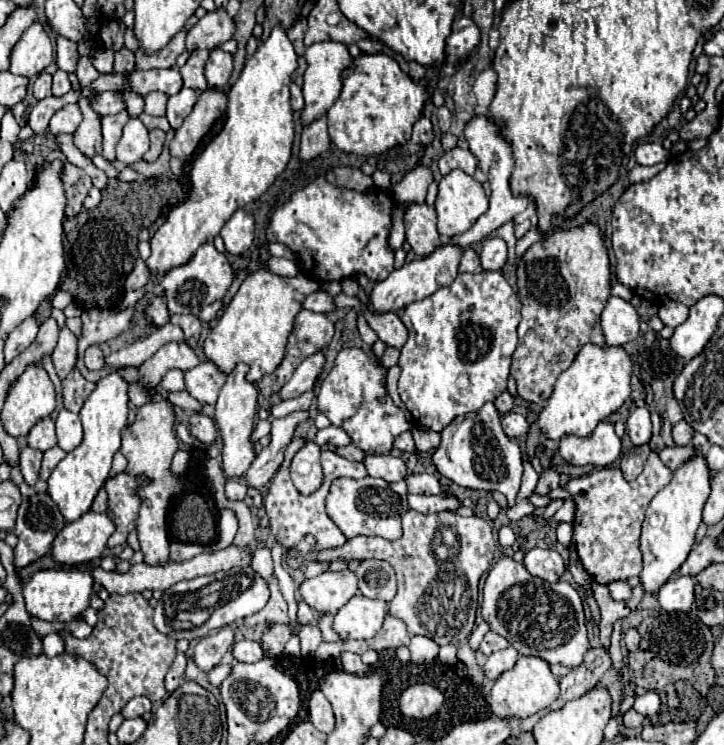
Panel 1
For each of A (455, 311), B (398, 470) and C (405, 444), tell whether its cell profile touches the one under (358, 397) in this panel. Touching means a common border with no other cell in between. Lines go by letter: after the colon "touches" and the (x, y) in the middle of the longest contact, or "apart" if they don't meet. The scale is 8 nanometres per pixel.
A: touches (410, 415)
B: touches (380, 454)
C: touches (397, 436)

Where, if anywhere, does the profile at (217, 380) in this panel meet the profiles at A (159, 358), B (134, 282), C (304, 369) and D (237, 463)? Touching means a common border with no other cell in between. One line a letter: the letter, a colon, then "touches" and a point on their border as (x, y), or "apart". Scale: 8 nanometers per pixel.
A: touches (192, 367)
B: apart
C: apart
D: touches (219, 390)

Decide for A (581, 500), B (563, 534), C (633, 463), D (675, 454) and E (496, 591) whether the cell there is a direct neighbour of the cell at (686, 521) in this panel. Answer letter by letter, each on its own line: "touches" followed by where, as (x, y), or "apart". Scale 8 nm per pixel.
A: touches (643, 520)
B: apart
C: apart
D: touches (687, 460)
E: apart

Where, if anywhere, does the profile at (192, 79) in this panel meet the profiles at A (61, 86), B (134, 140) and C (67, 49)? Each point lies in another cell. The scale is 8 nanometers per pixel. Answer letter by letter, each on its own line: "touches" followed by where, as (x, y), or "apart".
A: apart
B: apart
C: apart

